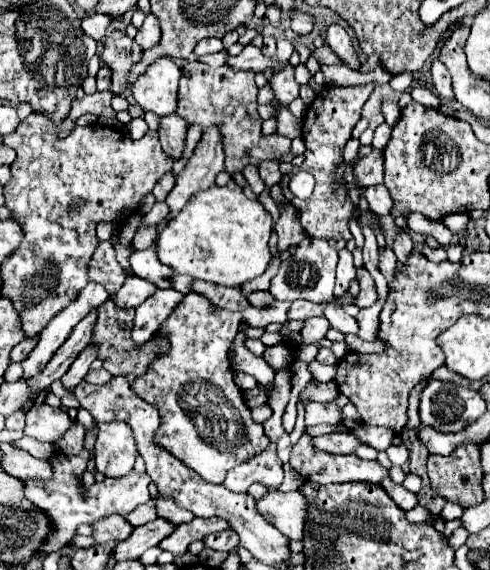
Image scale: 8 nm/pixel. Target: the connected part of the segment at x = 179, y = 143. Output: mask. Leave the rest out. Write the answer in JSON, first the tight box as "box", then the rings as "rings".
{"box":[159,114,187,158],"rings":[[[177,114],[161,118],[161,122],[159,122],[159,142],[169,156],[173,156],[173,158],[181,156],[183,144],[185,144],[185,132],[187,132],[187,124]]]}

